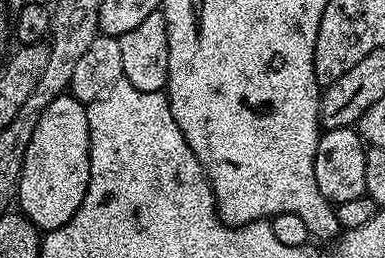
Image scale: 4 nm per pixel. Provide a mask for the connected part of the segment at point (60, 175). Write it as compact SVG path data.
M72 94L56 97L44 109L24 156L17 189L18 207L43 232L63 226L79 208L90 180L88 107Z

